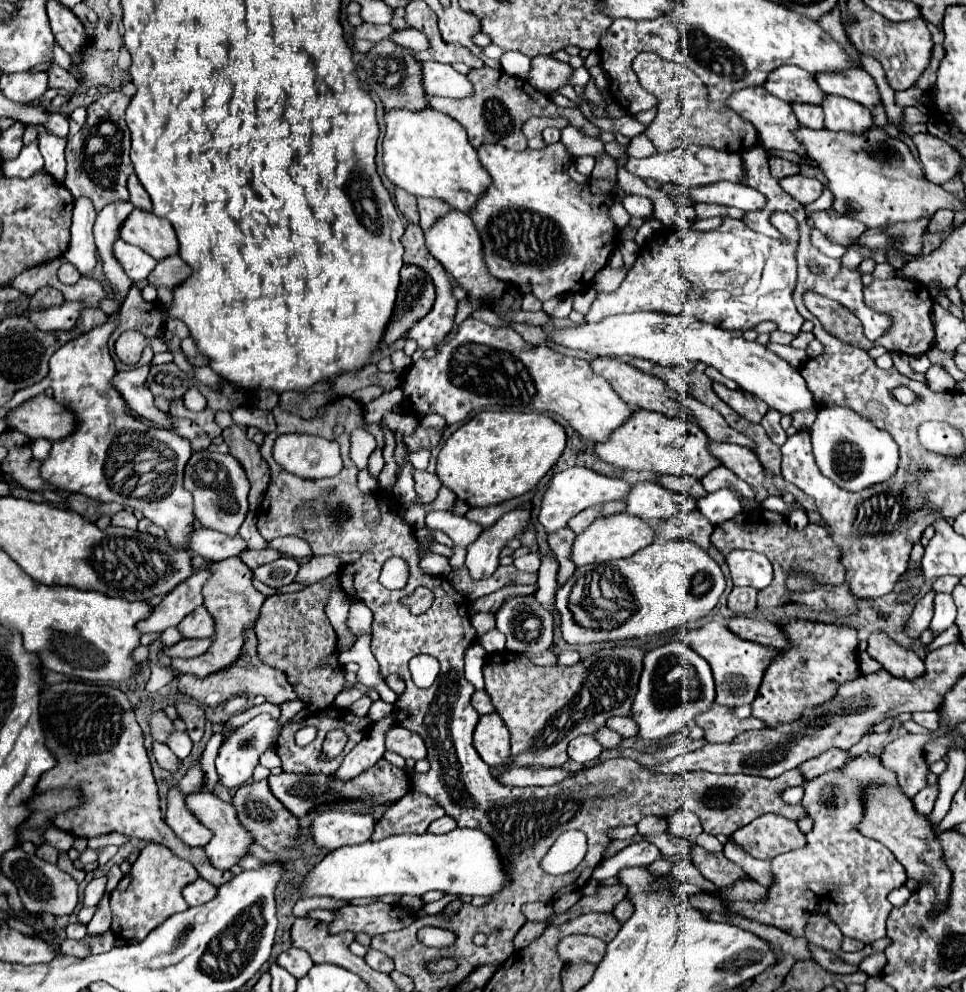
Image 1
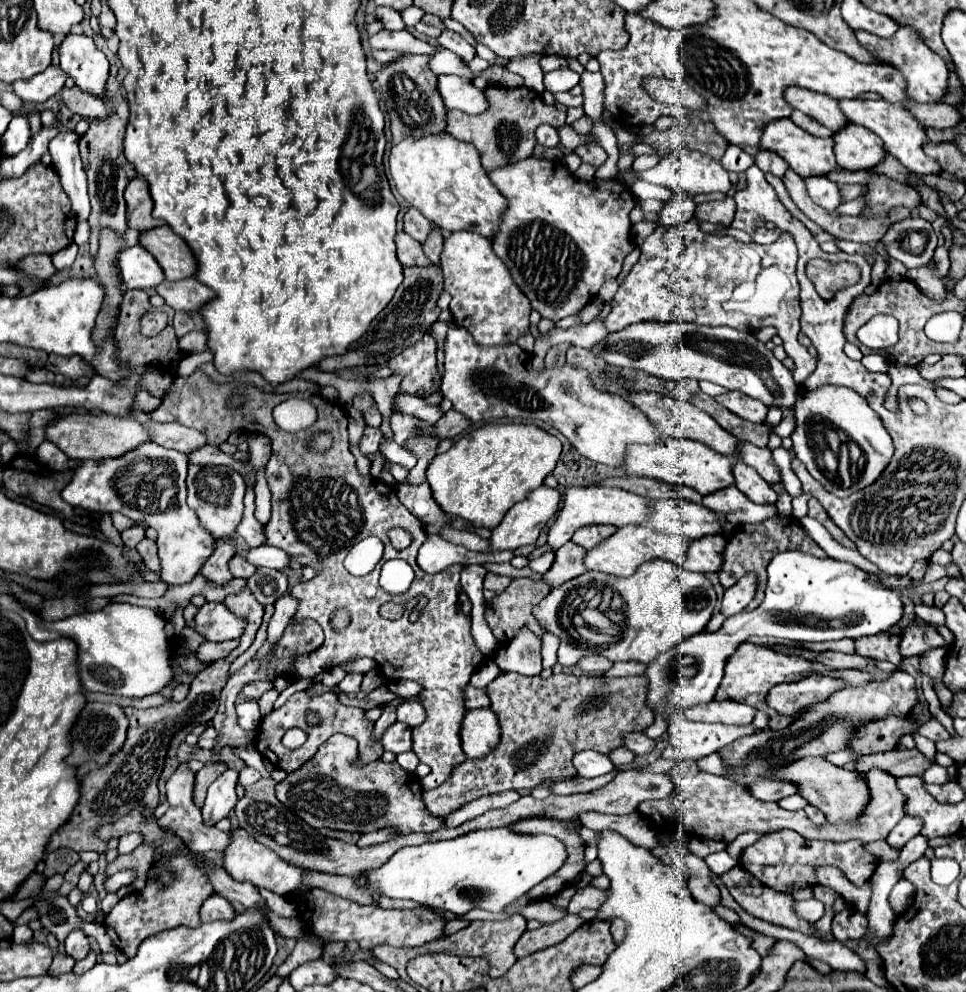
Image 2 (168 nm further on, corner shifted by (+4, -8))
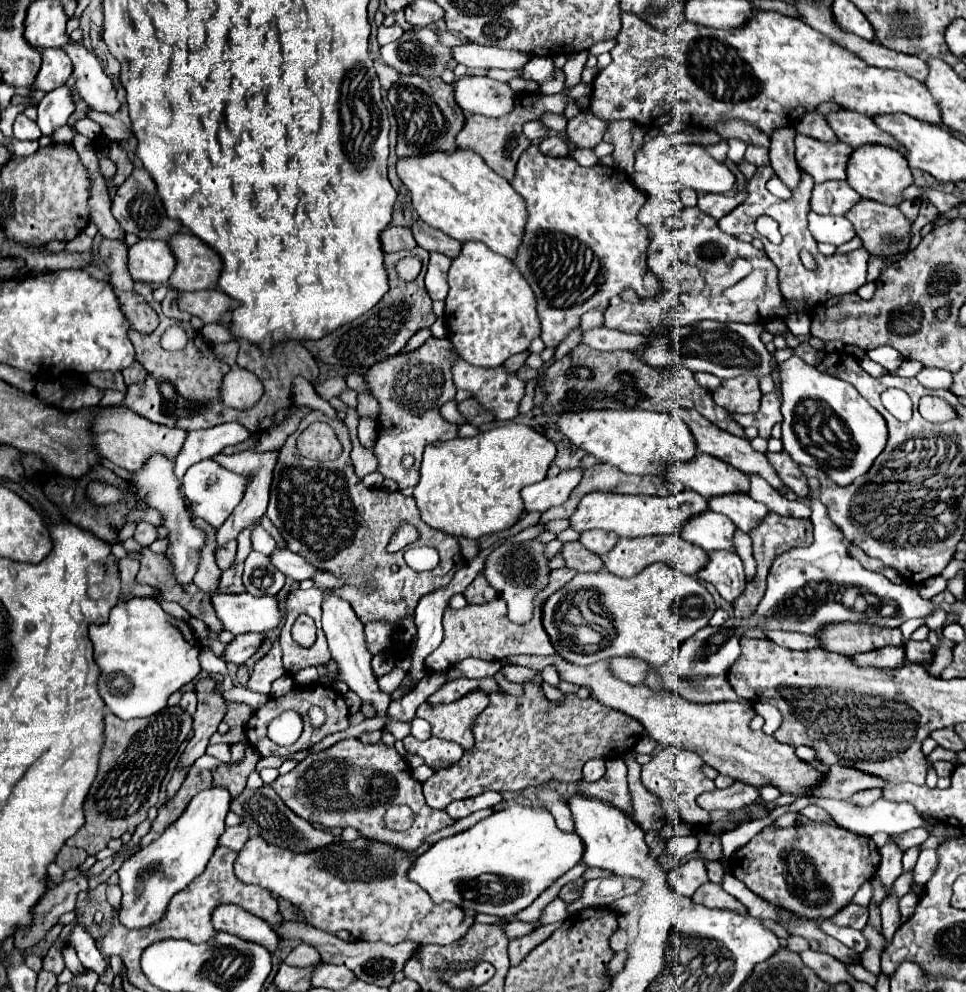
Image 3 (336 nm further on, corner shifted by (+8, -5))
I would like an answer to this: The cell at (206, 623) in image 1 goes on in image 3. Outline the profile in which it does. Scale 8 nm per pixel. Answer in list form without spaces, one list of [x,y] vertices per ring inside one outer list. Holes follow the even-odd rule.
[[[213,594],[211,604],[221,620],[223,628],[231,634],[245,632],[269,632],[277,628],[281,612],[275,596],[255,598],[243,594]]]

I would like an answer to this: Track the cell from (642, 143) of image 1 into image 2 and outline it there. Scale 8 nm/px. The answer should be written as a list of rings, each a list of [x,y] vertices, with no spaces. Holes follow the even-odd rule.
[[[641,155],[641,157],[637,157],[635,159],[635,163],[633,163],[633,169],[635,171],[645,171],[645,169],[651,169],[651,167],[655,167],[657,163],[659,163],[659,155]]]

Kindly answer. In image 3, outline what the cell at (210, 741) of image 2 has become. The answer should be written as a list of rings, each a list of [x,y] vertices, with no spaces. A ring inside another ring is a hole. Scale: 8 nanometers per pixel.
[[[211,744],[211,746],[207,746],[207,754],[209,756],[215,756],[221,762],[229,762],[231,760],[229,744]]]

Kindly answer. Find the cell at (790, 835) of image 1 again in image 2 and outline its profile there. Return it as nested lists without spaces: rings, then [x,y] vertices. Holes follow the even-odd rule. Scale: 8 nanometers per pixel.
[[[789,829],[773,831],[763,835],[757,843],[747,847],[741,857],[739,865],[751,873],[755,879],[759,879],[763,885],[779,891],[779,893],[791,893],[793,889],[813,889],[817,885],[815,869],[821,865],[833,865],[845,873],[845,877],[853,885],[863,885],[871,879],[871,875],[877,869],[877,857],[873,857],[863,841],[817,841],[817,839],[805,839],[799,833],[793,833]]]

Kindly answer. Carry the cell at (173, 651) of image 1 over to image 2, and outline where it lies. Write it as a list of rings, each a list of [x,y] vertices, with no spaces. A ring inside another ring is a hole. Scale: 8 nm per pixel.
[[[237,639],[221,641],[221,643],[211,643],[211,641],[207,641],[207,643],[203,643],[203,645],[199,647],[199,651],[197,651],[197,659],[203,661],[203,663],[213,663],[213,661],[217,661],[217,659],[227,657],[237,645],[239,645]]]

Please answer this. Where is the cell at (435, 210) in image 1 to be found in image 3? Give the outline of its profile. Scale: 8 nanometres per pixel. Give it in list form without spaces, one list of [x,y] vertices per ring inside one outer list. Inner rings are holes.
[[[429,254],[429,268],[425,276],[425,286],[427,292],[433,300],[445,300],[447,296],[447,270],[449,270],[451,260],[445,258],[443,254]]]

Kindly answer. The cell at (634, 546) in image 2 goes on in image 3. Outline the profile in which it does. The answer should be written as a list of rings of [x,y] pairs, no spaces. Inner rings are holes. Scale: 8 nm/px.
[[[651,534],[645,538],[619,538],[617,544],[613,546],[613,550],[609,550],[609,554],[601,556],[605,568],[621,578],[631,578],[633,574],[641,572],[645,566],[655,564],[655,562],[663,562],[673,566],[675,570],[679,570],[681,574],[689,574],[693,576],[699,568],[705,566],[707,562],[707,552],[699,546],[693,546],[689,542],[685,542],[681,536],[665,536],[665,534]]]

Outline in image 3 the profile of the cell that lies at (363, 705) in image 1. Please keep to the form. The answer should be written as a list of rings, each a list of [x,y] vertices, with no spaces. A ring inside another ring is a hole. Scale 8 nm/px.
[[[415,716],[409,724],[411,724],[411,734],[413,734],[415,738],[427,740],[427,738],[431,736],[431,726],[429,726],[429,722],[425,722],[425,720],[421,720],[421,718]]]

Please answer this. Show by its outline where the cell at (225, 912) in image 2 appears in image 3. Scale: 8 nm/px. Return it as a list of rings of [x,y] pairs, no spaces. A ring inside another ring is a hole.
[[[233,904],[217,906],[217,910],[213,910],[213,928],[229,932],[229,934],[237,934],[239,938],[245,938],[251,942],[257,942],[265,946],[269,952],[275,952],[279,944],[277,934],[267,922],[261,922],[261,918],[253,918],[253,914]]]

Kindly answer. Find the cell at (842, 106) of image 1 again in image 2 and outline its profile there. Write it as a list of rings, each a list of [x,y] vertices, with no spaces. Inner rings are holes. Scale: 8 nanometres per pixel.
[[[849,123],[841,133],[835,133],[835,155],[837,163],[845,171],[873,169],[883,163],[887,151],[883,141],[869,129],[861,129]]]

